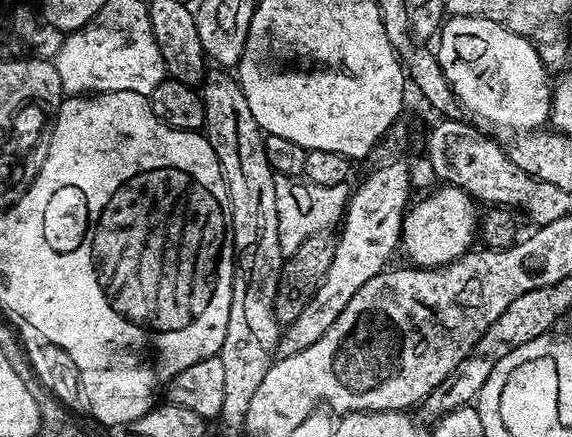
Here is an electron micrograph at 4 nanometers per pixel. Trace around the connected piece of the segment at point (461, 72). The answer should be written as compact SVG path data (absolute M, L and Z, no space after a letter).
M450 16L442 23L437 42L438 63L463 111L475 114L479 123L487 122L498 130L525 132L547 125L552 101L552 82L546 79L548 67L542 62L539 47L530 39L496 24L496 20L480 16Z

